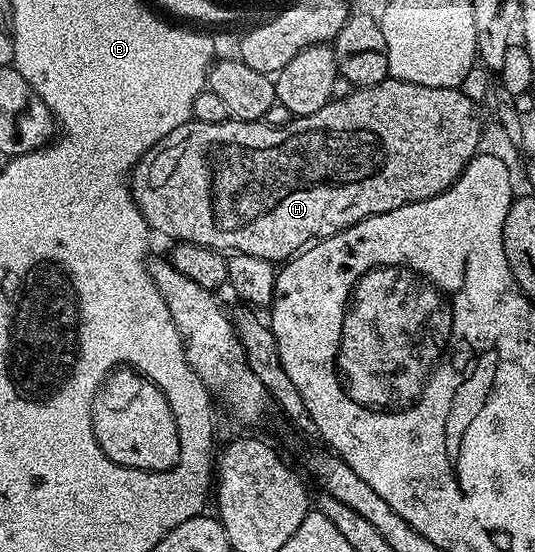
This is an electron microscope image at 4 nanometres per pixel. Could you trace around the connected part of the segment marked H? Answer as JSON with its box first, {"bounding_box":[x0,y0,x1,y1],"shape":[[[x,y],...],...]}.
{"bounding_box":[130,79,482,265],"shape":[[[385,79],[379,83],[372,83],[368,87],[358,87],[351,95],[341,97],[335,97],[330,102],[324,105],[324,109],[316,109],[316,113],[308,113],[307,115],[300,115],[291,118],[291,123],[282,123],[279,127],[269,127],[269,122],[259,121],[257,123],[249,123],[243,119],[225,119],[222,123],[216,125],[208,125],[207,123],[195,123],[193,121],[180,125],[176,129],[172,129],[172,133],[168,133],[166,139],[161,139],[151,150],[150,154],[145,155],[140,162],[134,166],[134,170],[130,177],[130,190],[136,201],[136,205],[140,209],[140,213],[144,217],[144,221],[150,226],[151,232],[157,233],[158,231],[162,235],[167,235],[170,241],[177,241],[180,243],[195,243],[196,245],[204,245],[205,247],[211,247],[213,251],[221,251],[223,253],[237,253],[240,255],[251,255],[252,257],[264,257],[269,263],[278,265],[287,259],[293,259],[299,251],[310,246],[311,243],[332,237],[336,233],[340,233],[344,229],[348,229],[352,225],[356,225],[360,221],[364,221],[368,217],[373,215],[379,215],[380,213],[388,213],[392,209],[400,209],[404,205],[409,203],[415,203],[416,201],[428,201],[428,197],[436,197],[440,193],[444,193],[456,182],[457,179],[462,176],[462,171],[470,164],[471,159],[475,155],[479,154],[480,147],[478,142],[482,139],[482,119],[478,116],[479,104],[475,100],[469,99],[463,93],[462,90],[456,87],[449,87],[448,89],[432,89],[432,85],[412,85],[408,81],[400,81],[399,79]]]}

